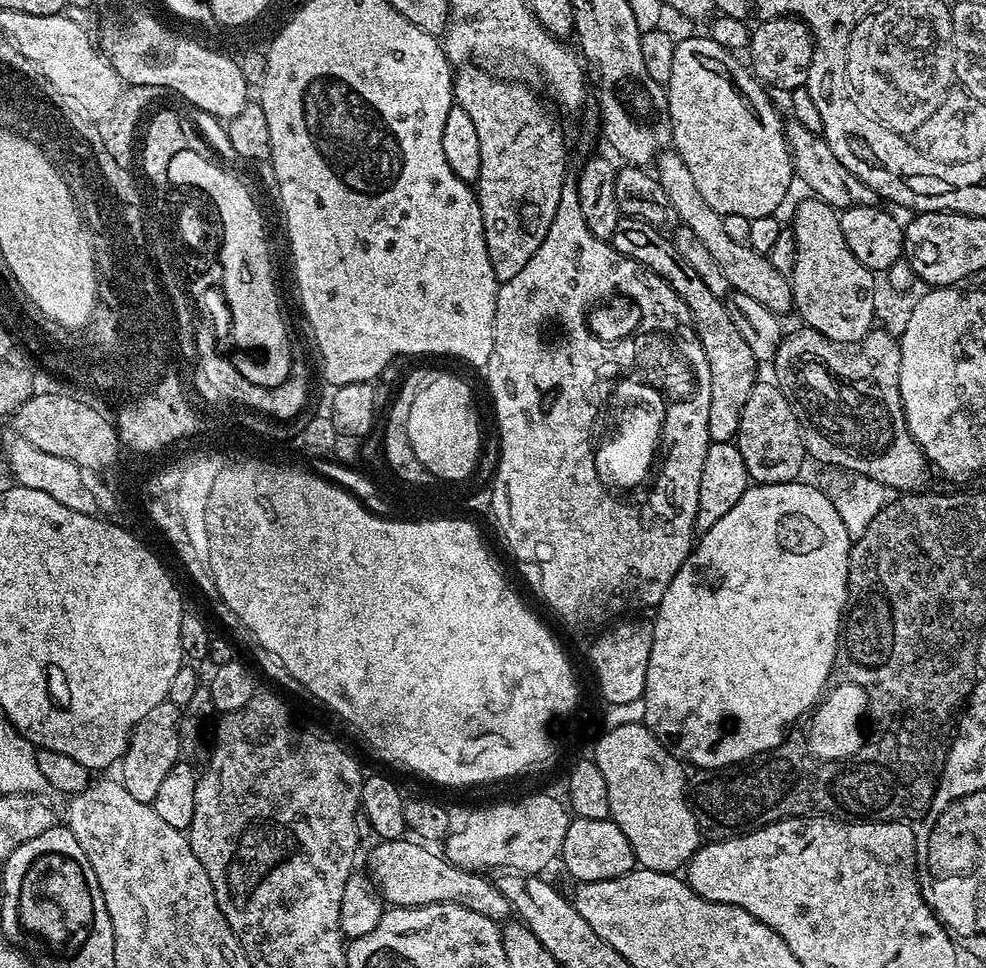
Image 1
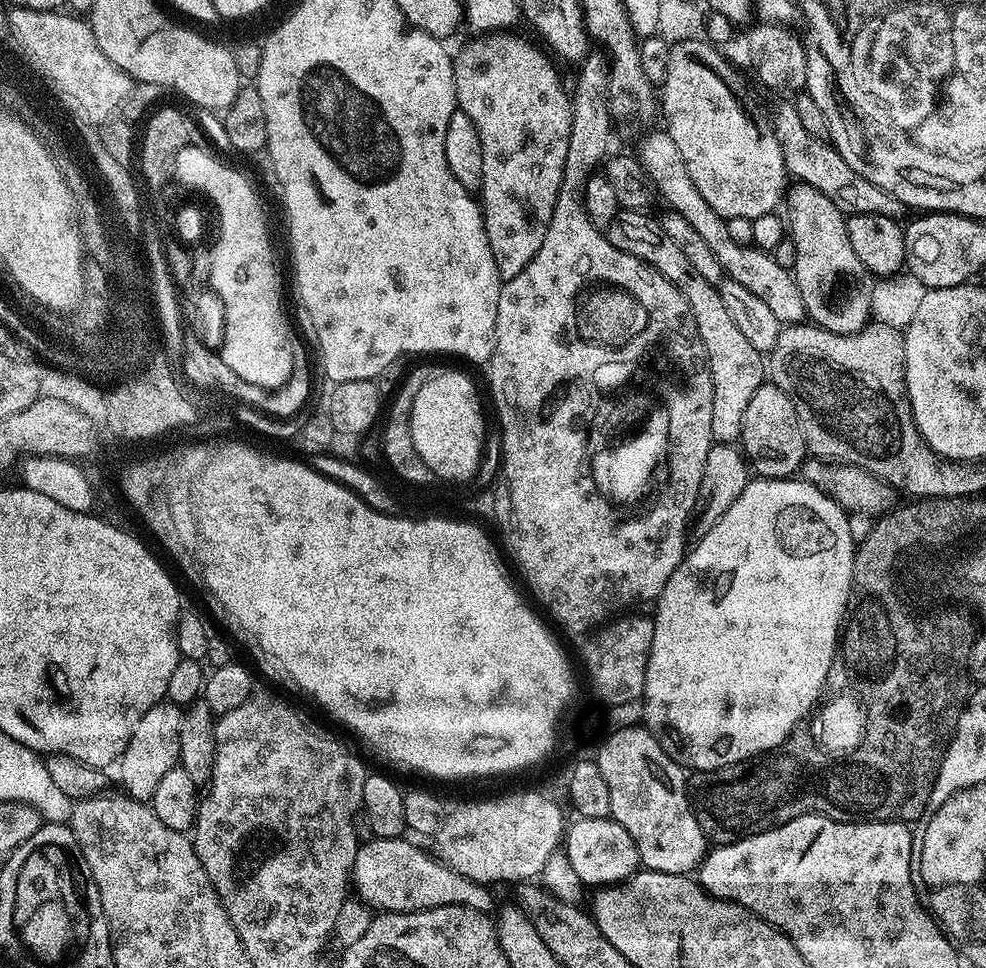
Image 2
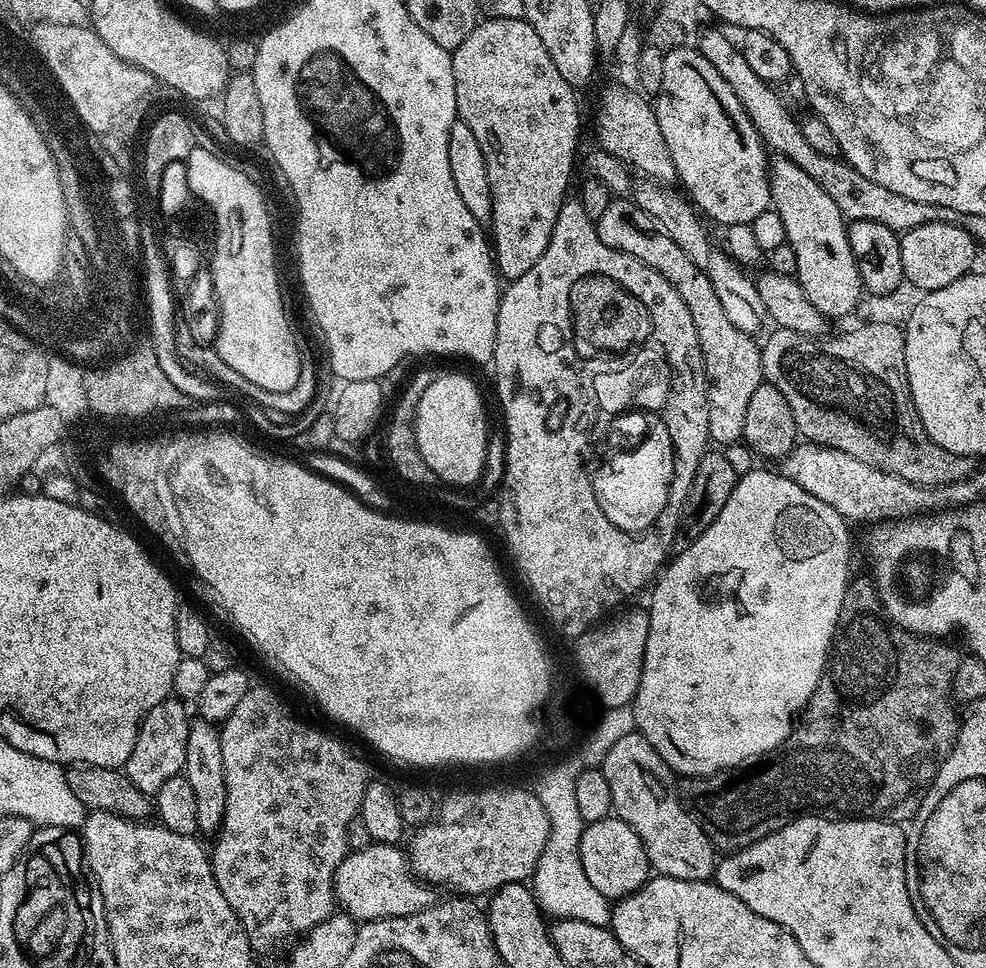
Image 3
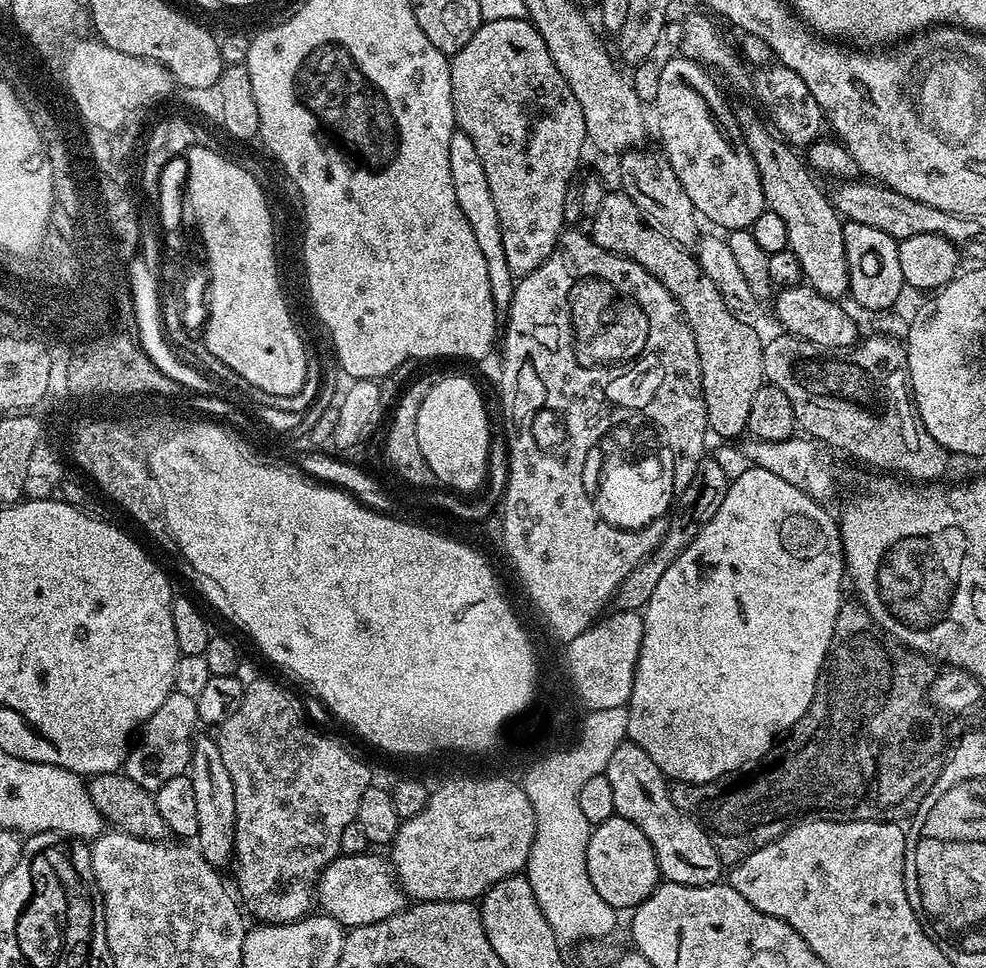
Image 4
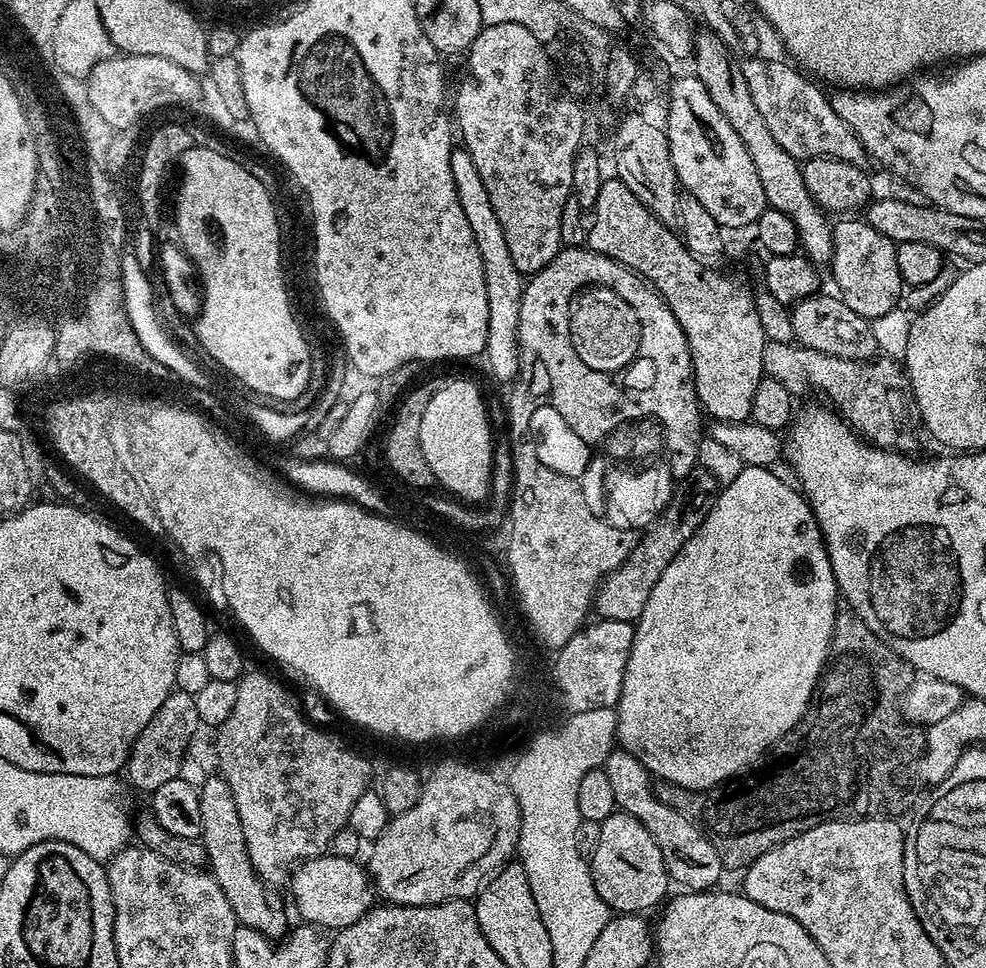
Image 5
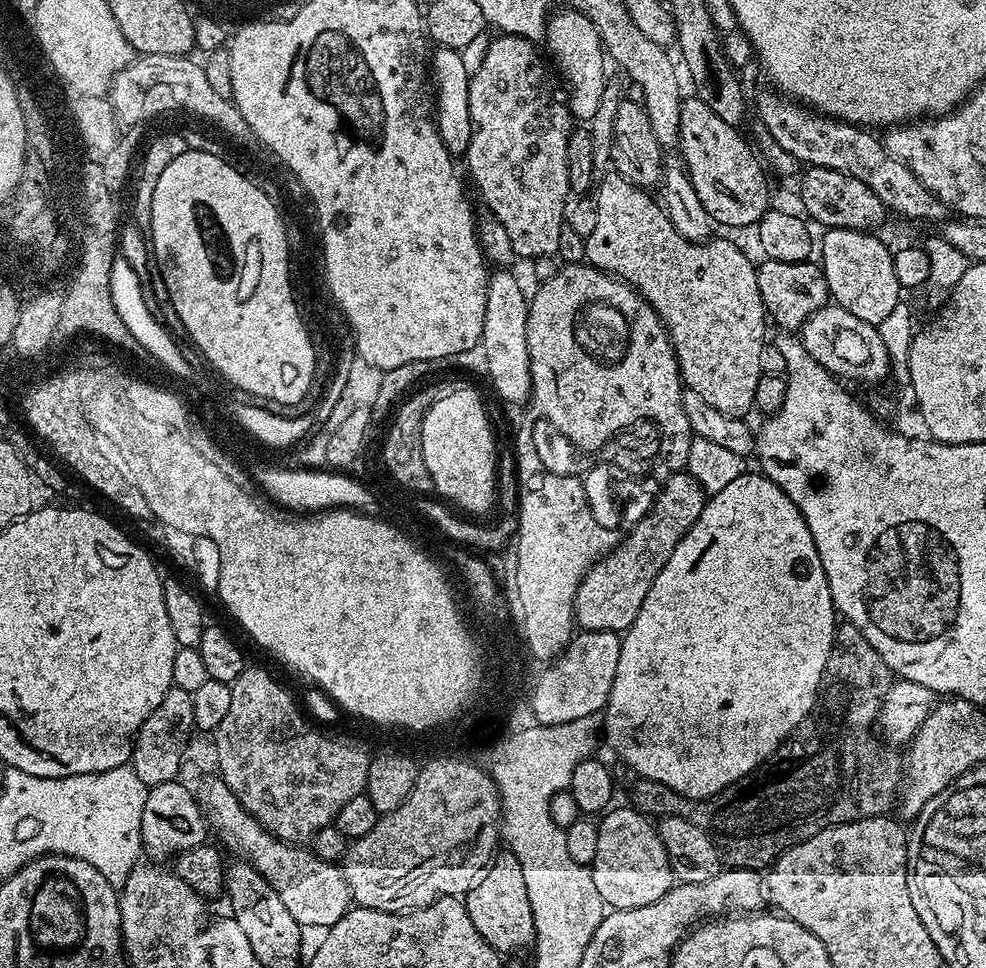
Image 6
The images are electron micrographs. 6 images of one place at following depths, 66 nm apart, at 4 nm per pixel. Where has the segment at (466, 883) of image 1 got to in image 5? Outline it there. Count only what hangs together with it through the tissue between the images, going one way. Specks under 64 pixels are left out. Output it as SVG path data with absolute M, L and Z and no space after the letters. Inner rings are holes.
M331 854L316 856L293 867L292 900L300 911L301 921L321 929L339 930L358 922L374 904L374 885L363 863Z

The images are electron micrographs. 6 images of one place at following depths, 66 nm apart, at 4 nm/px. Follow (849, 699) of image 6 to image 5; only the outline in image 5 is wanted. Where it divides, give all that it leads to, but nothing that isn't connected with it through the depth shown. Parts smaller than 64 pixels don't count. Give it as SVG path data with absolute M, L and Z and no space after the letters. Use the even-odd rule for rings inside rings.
M851 610L837 611L836 621L832 627L832 642L828 646L828 659L824 661L824 671L821 672L816 686L815 695L818 699L804 713L803 721L797 724L779 745L779 748L781 747L780 761L777 764L770 765L769 768L762 769L761 772L756 772L757 770L745 771L743 774L714 786L706 792L695 792L694 790L686 790L677 784L660 782L654 788L655 798L658 802L670 806L670 810L678 810L678 814L682 814L687 820L694 822L694 826L698 826L702 831L709 833L712 845L718 850L718 858L723 862L725 869L728 870L731 870L731 868L737 868L737 870L749 868L755 860L762 858L762 854L774 850L784 840L793 840L795 836L810 830L816 824L825 824L831 820L875 817L879 813L876 811L887 800L895 798L896 791L903 786L904 779L911 774L912 767L915 764L917 767L924 755L925 729L920 726L913 726L901 716L901 700L904 699L904 692L907 691L913 680L913 669L909 668L908 663L898 654L894 654L894 650L890 650L890 646L886 646L886 642L882 642L882 638L878 638L878 634L874 634L874 630L870 630L870 626L866 626L866 622L862 622L862 618L858 618L855 612Z

